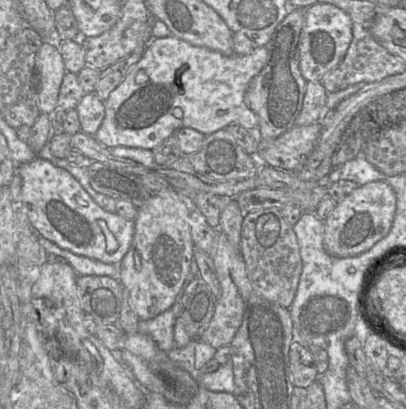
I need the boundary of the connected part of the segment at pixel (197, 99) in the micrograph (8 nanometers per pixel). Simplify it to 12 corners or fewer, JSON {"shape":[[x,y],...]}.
{"shape":[[154,38],[94,137],[152,150],[180,128],[253,130],[265,46]]}

